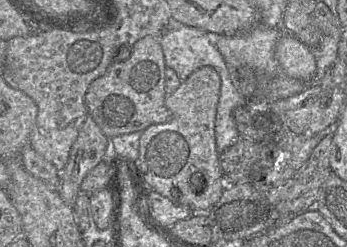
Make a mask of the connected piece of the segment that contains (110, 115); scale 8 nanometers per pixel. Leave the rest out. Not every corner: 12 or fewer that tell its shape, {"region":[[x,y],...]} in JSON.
{"region":[[158,37],[132,45],[85,94],[109,139],[166,123]]}

